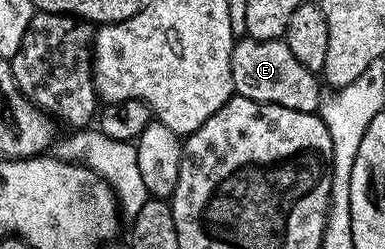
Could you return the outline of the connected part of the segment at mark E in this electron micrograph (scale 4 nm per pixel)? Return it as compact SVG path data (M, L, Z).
M241 36L233 43L231 52L231 80L233 89L240 97L263 104L279 104L295 112L318 113L323 101L322 83L312 70L303 68L299 60L287 48L284 40L255 40Z

